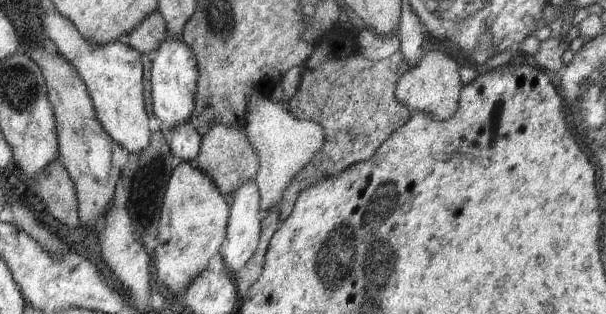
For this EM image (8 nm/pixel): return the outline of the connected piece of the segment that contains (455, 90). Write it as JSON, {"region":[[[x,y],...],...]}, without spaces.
{"region":[[[430,48],[424,56],[421,56],[414,68],[409,68],[408,72],[396,83],[396,98],[400,104],[404,104],[413,114],[414,112],[424,112],[430,114],[434,120],[450,120],[459,107],[461,90],[463,84],[458,62],[440,52],[440,50]]]}

